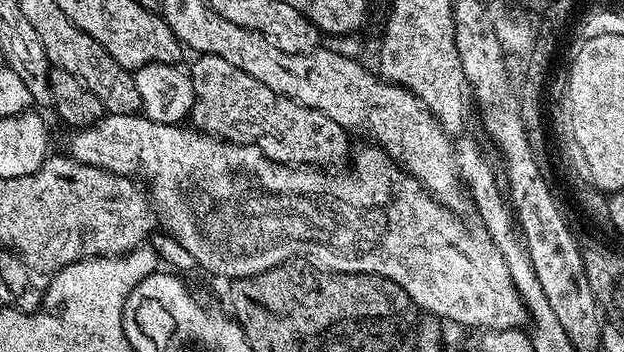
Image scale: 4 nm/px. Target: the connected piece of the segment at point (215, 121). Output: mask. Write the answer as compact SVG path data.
M197 54L193 67L187 73L193 80L195 104L191 122L203 134L212 138L224 138L227 142L238 142L244 146L255 145L264 152L272 162L281 162L284 166L307 166L310 168L337 168L350 157L350 135L331 116L323 116L315 108L307 108L303 104L293 102L282 94L271 92L265 84L259 84L255 76L247 76L243 68L235 68L235 64L227 64L223 56L214 54Z

